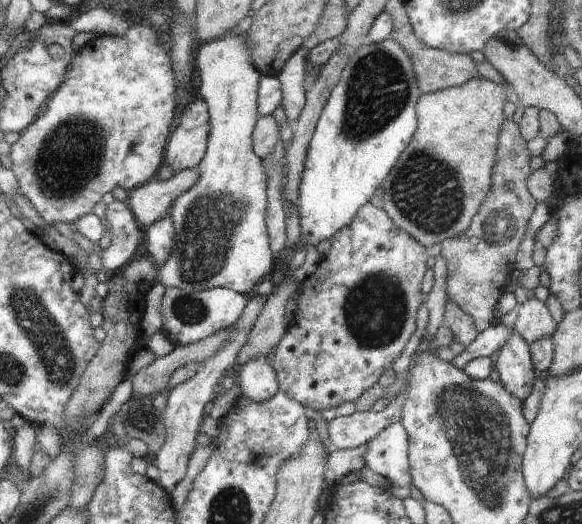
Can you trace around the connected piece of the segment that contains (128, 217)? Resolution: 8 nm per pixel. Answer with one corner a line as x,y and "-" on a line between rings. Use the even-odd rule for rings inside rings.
116,199
107,208
107,221
113,230
113,242
102,253
102,263
110,274
127,267
134,255
144,250
146,231
129,204

